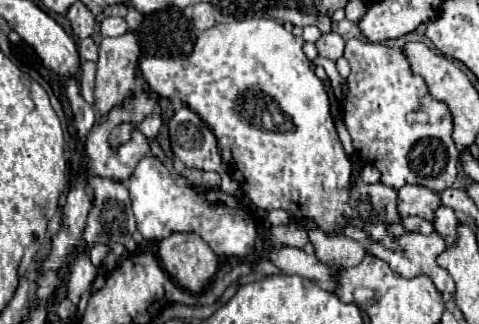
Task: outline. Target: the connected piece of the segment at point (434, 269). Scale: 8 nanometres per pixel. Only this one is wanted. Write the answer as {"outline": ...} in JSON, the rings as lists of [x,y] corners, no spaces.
{"outline":[[[410,232],[406,236],[400,236],[398,242],[402,246],[402,252],[384,250],[384,246],[380,246],[380,244],[370,244],[366,250],[370,254],[374,254],[376,258],[388,262],[404,278],[416,278],[422,274],[430,276],[442,294],[454,298],[454,292],[456,292],[454,280],[436,262],[436,258],[446,250],[444,238],[440,238],[440,234],[436,234],[436,232],[432,232],[428,236]]]}

